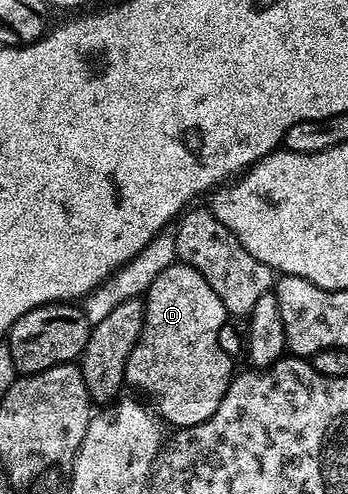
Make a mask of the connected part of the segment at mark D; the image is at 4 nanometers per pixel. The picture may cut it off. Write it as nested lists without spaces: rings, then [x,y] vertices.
[[[175,261],[168,269],[164,269],[164,273],[160,273],[160,277],[156,277],[156,281],[152,281],[145,293],[144,302],[144,326],[126,362],[126,383],[143,391],[154,402],[153,410],[167,424],[170,422],[171,428],[200,425],[208,421],[208,417],[216,413],[220,401],[224,401],[224,393],[236,371],[230,364],[233,363],[232,356],[220,349],[220,329],[228,322],[228,312],[220,297],[216,297],[212,285],[208,285],[208,281],[204,281],[196,269],[181,261]]]

